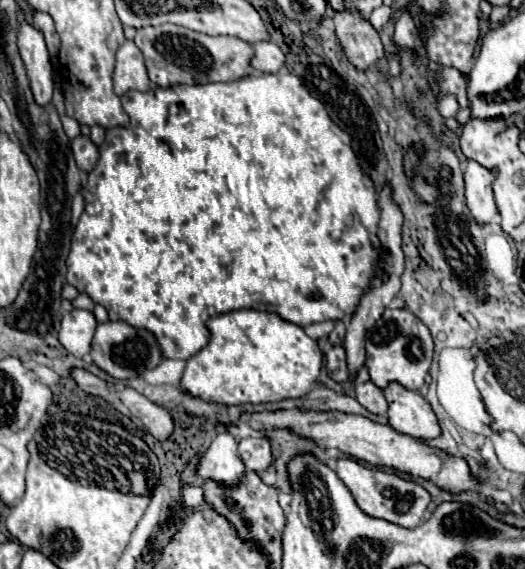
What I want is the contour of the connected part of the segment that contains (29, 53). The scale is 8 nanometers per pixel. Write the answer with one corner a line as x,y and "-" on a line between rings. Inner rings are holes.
22,21
18,33
18,47
28,71
34,99
38,103
50,103
54,81
52,81
52,65
44,35
28,21

